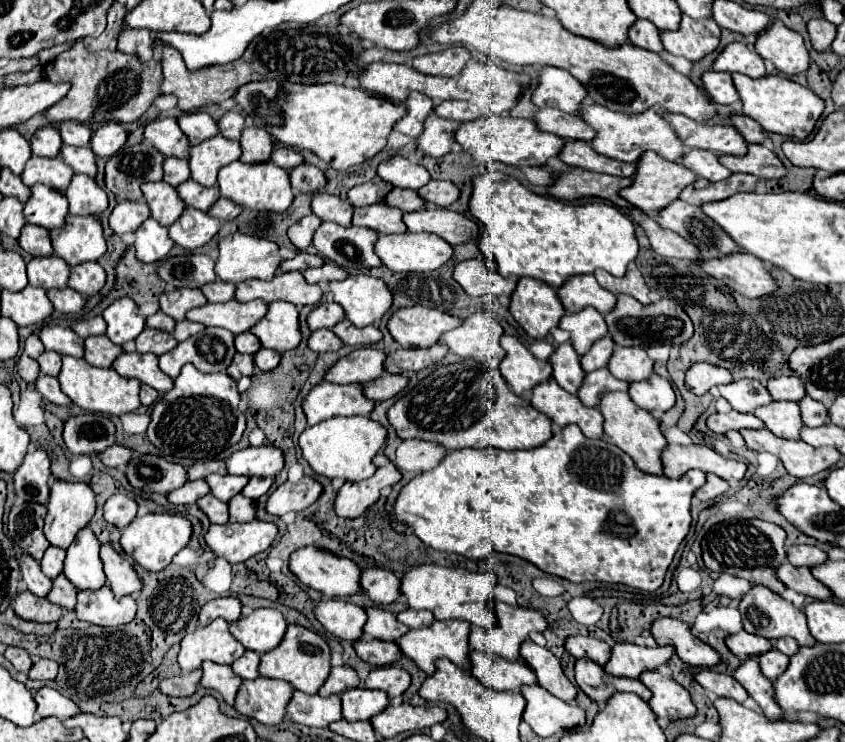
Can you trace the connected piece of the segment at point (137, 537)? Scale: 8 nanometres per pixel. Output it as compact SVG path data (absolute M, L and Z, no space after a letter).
M147 514L135 518L123 532L121 532L121 548L123 552L133 558L137 564L151 572L163 570L171 558L187 546L191 538L191 522L179 514Z

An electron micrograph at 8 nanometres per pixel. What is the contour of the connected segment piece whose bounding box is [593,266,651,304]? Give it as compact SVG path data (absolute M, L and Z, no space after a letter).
M631 266L625 272L625 276L621 276L621 278L615 278L615 276L611 276L605 270L595 270L593 276L597 278L597 282L603 288L607 288L613 294L631 294L641 304L651 304L651 300L649 300L649 288L647 288L641 272L635 266Z

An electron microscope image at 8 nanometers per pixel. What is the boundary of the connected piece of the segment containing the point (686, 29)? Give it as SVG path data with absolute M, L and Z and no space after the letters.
M683 14L681 26L675 32L661 32L661 40L667 52L681 56L689 62L699 62L719 46L721 28L713 18L691 20Z

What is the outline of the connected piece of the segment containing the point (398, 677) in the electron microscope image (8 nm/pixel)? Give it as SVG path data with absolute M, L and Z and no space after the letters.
M383 666L383 668L373 668L365 680L367 690L383 690L391 698L401 696L411 684L411 676L403 668L395 666Z

